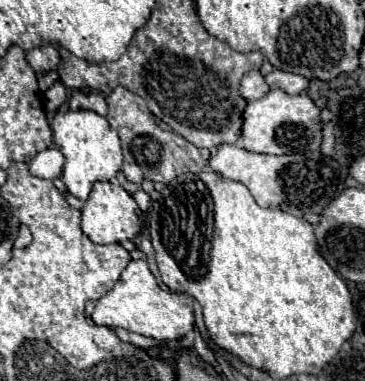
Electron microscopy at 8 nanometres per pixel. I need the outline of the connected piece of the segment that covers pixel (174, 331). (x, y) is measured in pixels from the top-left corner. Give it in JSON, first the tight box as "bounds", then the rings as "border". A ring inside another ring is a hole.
{"bounds":[91,259,195,341],"border":[[[145,259],[131,261],[123,269],[115,287],[97,301],[91,319],[97,325],[123,327],[127,331],[133,331],[133,333],[139,333],[139,335],[145,335],[145,337],[153,337],[157,341],[181,339],[195,325],[191,297],[185,295],[185,293],[169,293],[169,291],[159,289],[157,279],[149,271]]]}

